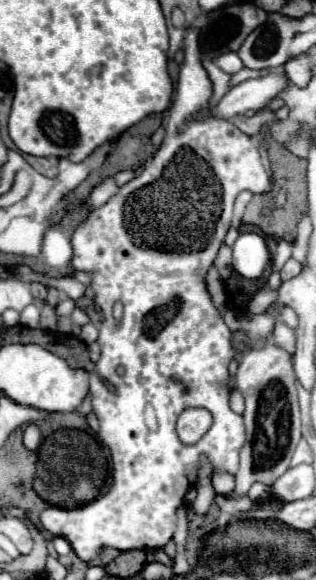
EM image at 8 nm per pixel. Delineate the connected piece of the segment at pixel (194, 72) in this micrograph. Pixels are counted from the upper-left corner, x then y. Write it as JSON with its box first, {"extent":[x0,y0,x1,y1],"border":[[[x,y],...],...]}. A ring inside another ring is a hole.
{"extent":[41,27,271,563],"border":[[[195,27],[185,35],[185,59],[179,71],[177,95],[169,109],[165,139],[159,151],[143,167],[139,177],[125,183],[109,203],[89,211],[87,219],[73,233],[71,267],[91,275],[95,303],[105,313],[97,341],[101,345],[101,357],[90,373],[89,391],[93,393],[93,411],[99,422],[97,435],[109,447],[113,457],[113,485],[107,495],[77,509],[47,507],[41,513],[41,523],[51,535],[65,537],[77,557],[87,563],[93,561],[103,547],[119,551],[145,547],[163,549],[177,529],[175,511],[183,505],[187,489],[195,485],[199,457],[207,455],[215,469],[225,469],[235,475],[239,467],[239,451],[245,443],[243,417],[229,407],[227,367],[235,357],[231,331],[211,303],[205,277],[231,227],[235,197],[245,189],[253,193],[269,193],[271,179],[261,163],[255,141],[241,133],[231,121],[217,119],[207,113],[213,83],[201,63],[197,37],[199,29]],[[115,301],[123,303],[121,321],[115,321],[113,317]],[[117,367],[123,367],[125,373],[119,375]],[[187,407],[205,407],[213,415],[211,429],[195,445],[183,445],[175,433],[175,421]]]}

